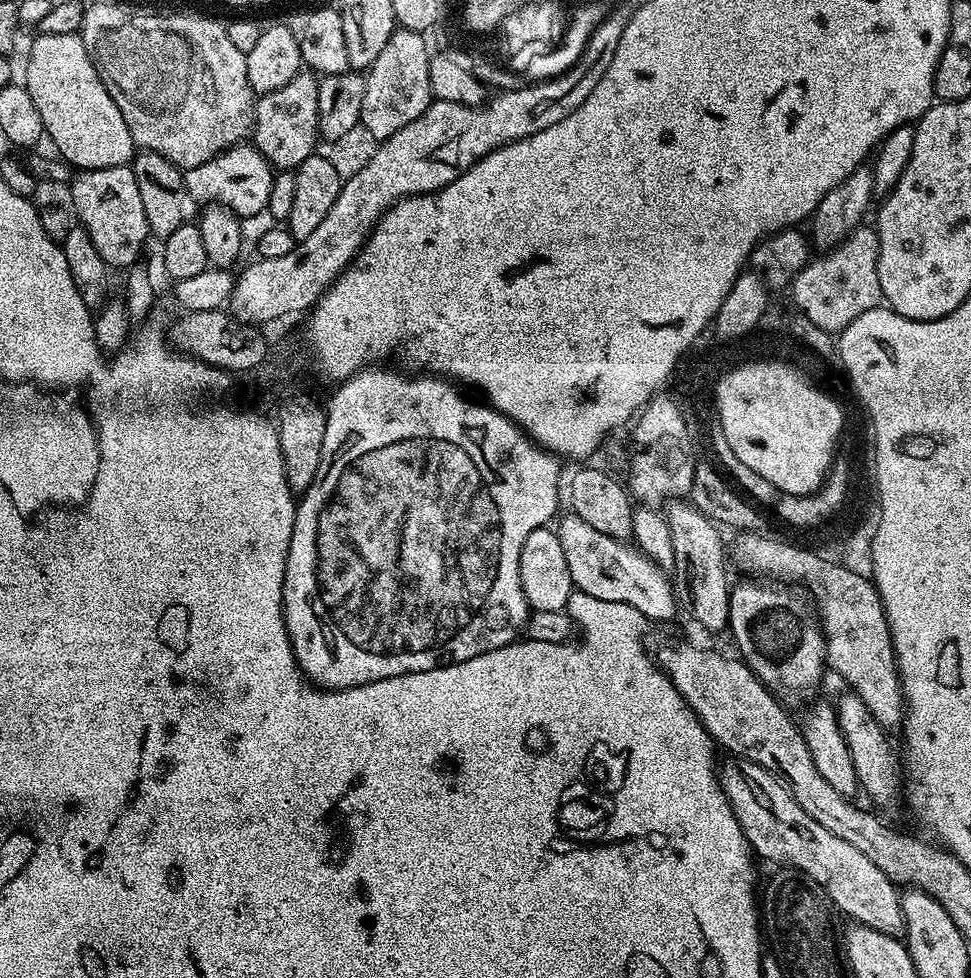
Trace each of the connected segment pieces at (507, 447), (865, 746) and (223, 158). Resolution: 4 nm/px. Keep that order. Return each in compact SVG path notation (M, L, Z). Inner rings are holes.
M369 366L360 369L359 372L348 377L347 380L341 380L335 385L336 393L333 394L332 401L327 401L326 404L328 421L326 422L326 438L322 438L322 462L318 466L318 474L314 478L314 482L302 493L296 506L294 534L290 538L290 550L286 558L286 574L284 575L284 621L286 622L288 637L292 643L292 653L296 659L296 665L317 688L327 688L329 690L333 688L353 688L354 686L362 686L363 684L394 678L402 674L414 674L415 672L444 668L447 664L466 662L478 654L486 654L490 650L498 650L502 646L513 643L525 631L530 615L530 609L520 581L522 542L526 542L526 538L535 528L545 527L549 523L548 519L552 515L554 515L553 517L557 515L556 507L560 504L561 461L548 449L541 448L524 429L519 428L514 421L509 420L507 416L496 411L487 403L479 402L480 404L475 404L472 400L464 400L463 394L459 392L461 389L447 379L437 378L432 374L405 374L403 371L400 372L391 372L388 366Z
M851 690L845 691L840 701L835 701L836 720L840 724L842 734L846 738L846 746L850 750L850 758L854 762L856 782L861 789L868 791L868 796L876 804L888 808L902 796L902 768L898 761L898 752L892 749L888 741L889 733L875 720L870 710L860 697Z
M245 142L219 152L217 156L210 158L210 162L202 162L202 166L183 169L183 174L189 197L196 199L197 196L200 200L208 200L204 202L215 202L237 216L247 218L267 209L274 169L256 149L255 144Z

